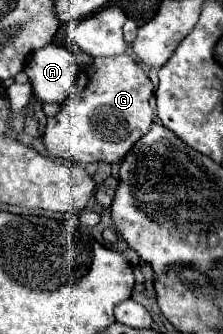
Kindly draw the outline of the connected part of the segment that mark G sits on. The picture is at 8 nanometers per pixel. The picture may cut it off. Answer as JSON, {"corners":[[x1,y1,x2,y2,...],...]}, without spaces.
{"corners":[[131,55,95,59,61,103,61,111,47,119,43,143,49,155,73,163,121,163,141,135,153,125,151,97,153,83]]}

